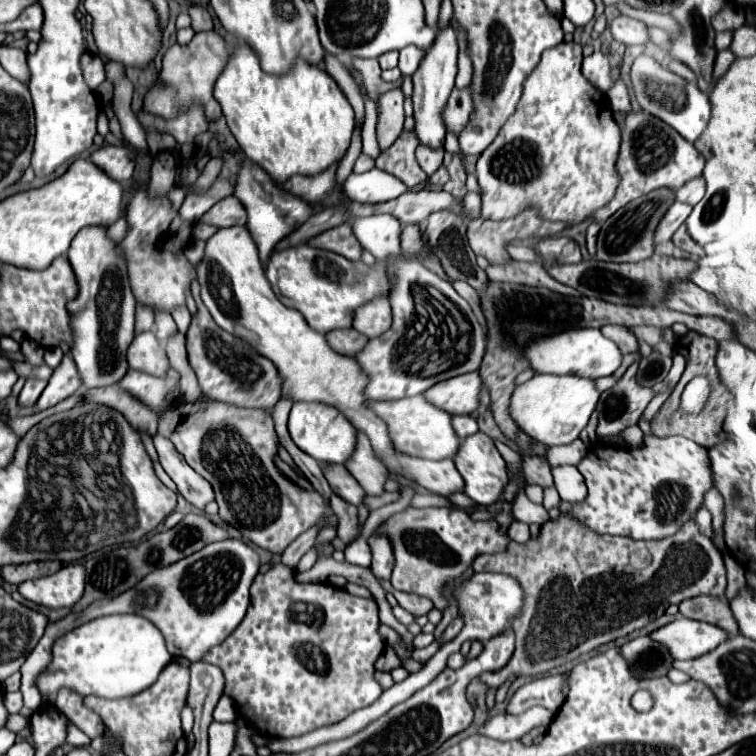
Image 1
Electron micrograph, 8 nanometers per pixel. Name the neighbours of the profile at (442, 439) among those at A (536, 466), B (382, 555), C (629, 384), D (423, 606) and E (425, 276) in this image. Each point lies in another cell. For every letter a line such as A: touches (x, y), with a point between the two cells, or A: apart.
A: apart
B: apart
C: apart
D: apart
E: touches (395, 399)

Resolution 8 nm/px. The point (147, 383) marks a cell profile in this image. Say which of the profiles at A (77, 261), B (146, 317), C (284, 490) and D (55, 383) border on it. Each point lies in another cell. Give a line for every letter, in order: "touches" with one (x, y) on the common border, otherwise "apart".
A: touches (121, 377)
B: apart
C: touches (164, 399)
D: apart

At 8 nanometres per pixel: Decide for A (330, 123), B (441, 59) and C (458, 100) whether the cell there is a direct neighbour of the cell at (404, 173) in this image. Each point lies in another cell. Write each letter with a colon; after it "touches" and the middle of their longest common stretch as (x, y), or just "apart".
A: apart
B: touches (416, 136)
C: apart

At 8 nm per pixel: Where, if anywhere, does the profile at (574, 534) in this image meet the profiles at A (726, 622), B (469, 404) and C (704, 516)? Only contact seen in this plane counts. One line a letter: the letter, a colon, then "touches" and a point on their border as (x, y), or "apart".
A: touches (701, 595)
B: apart
C: touches (702, 532)

